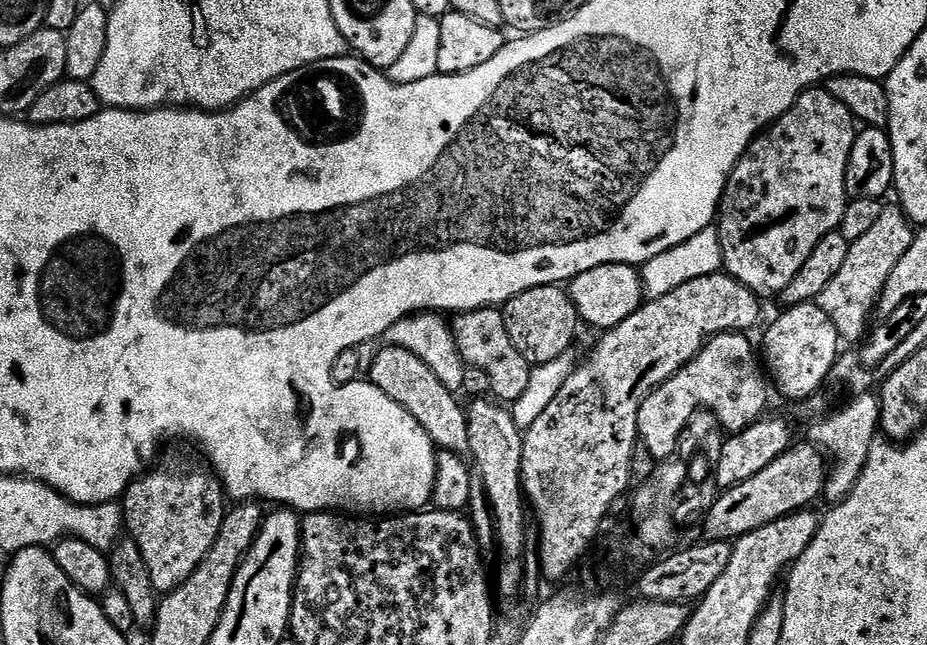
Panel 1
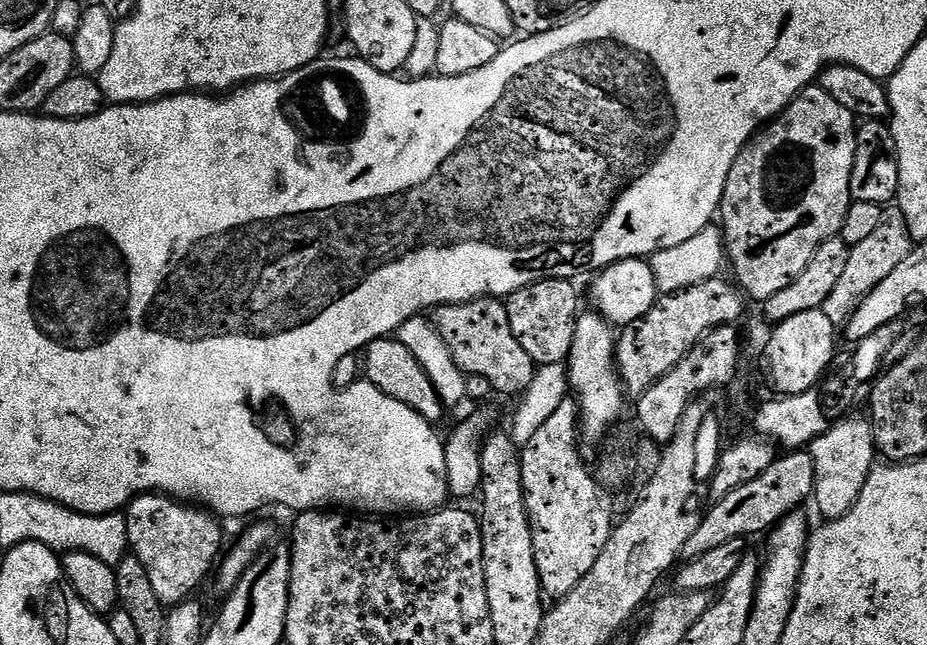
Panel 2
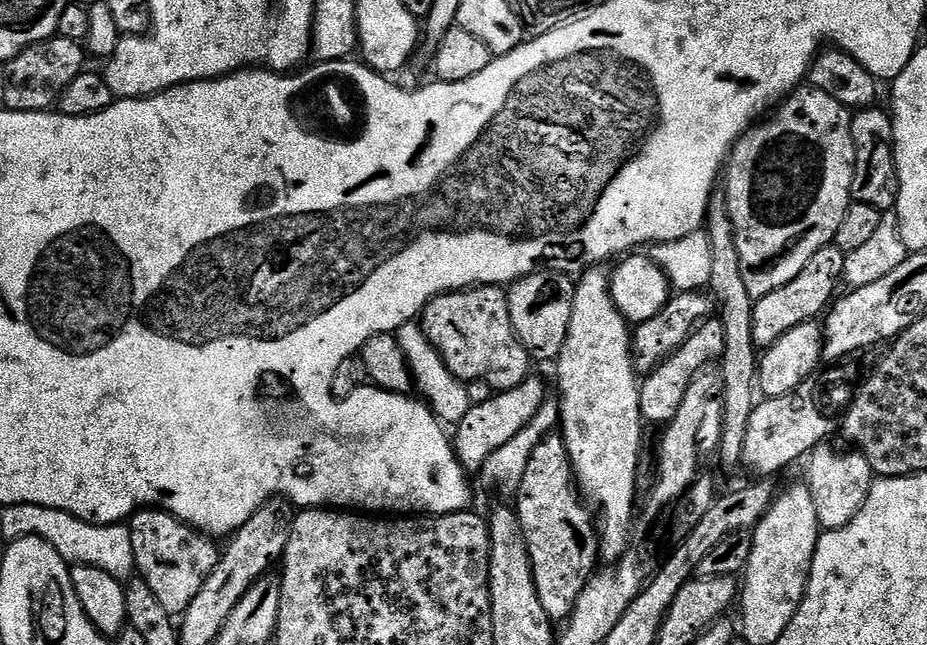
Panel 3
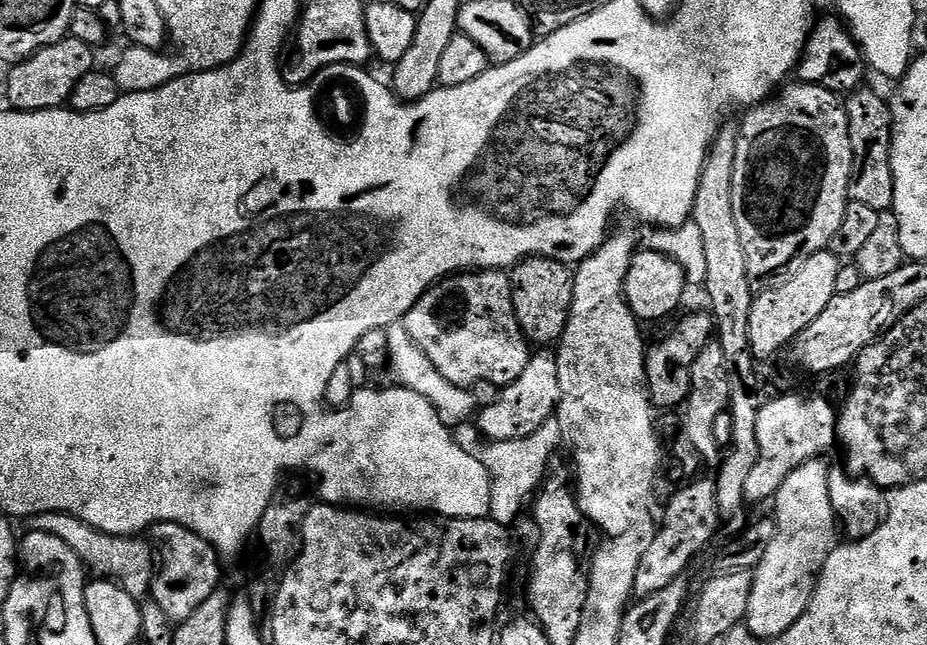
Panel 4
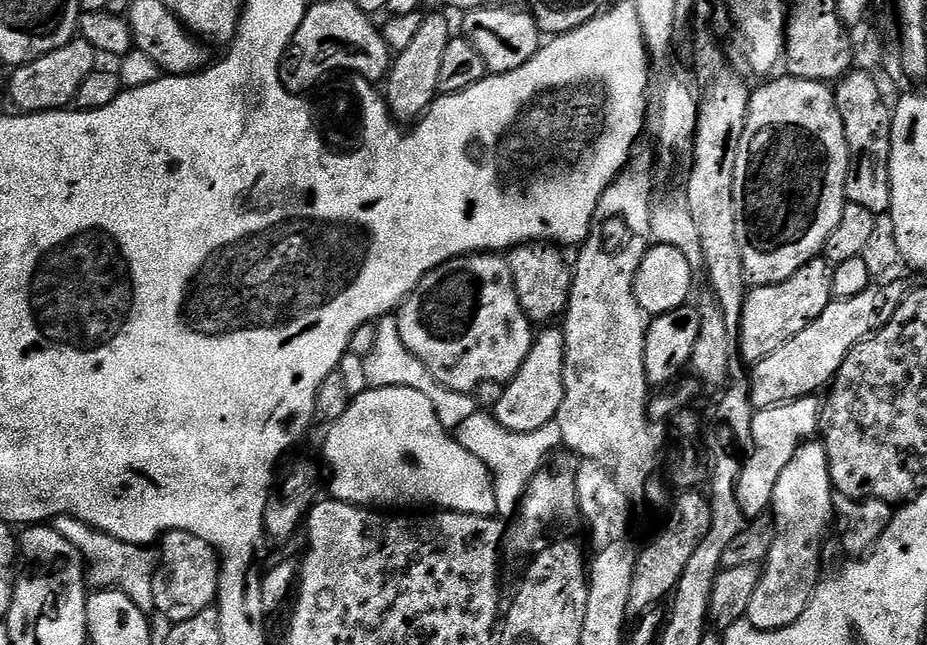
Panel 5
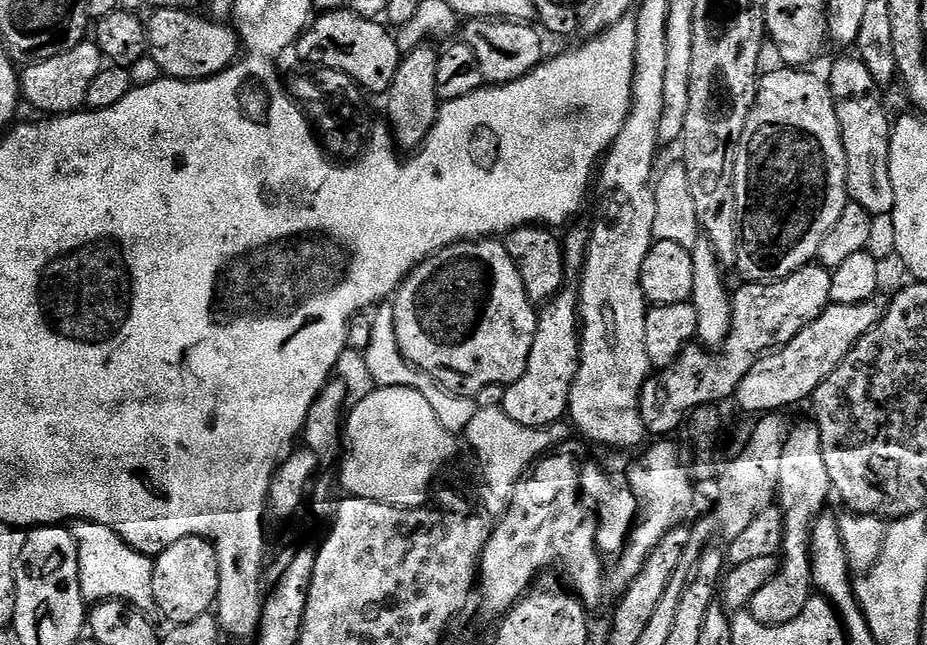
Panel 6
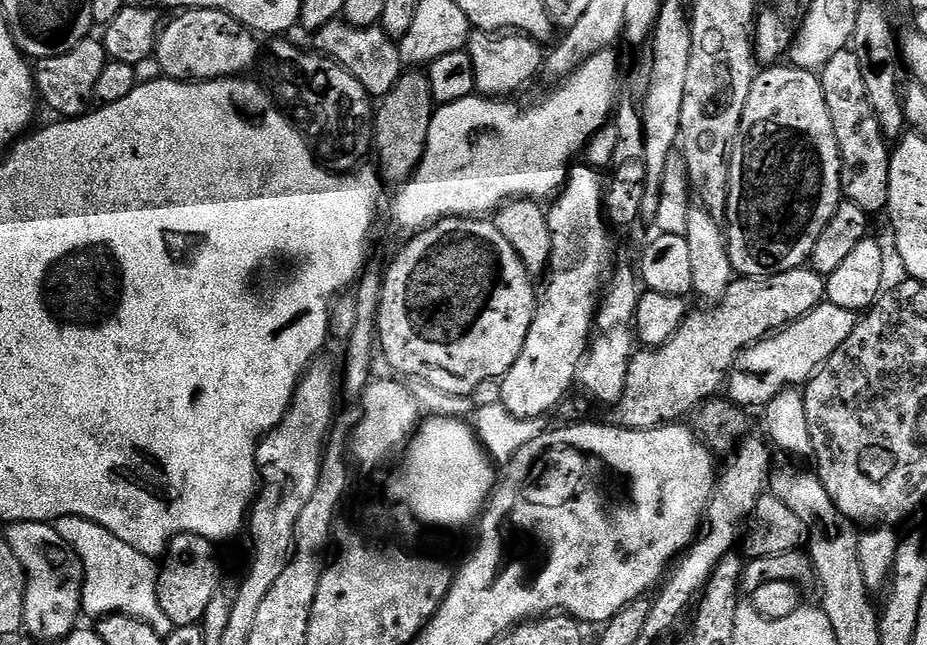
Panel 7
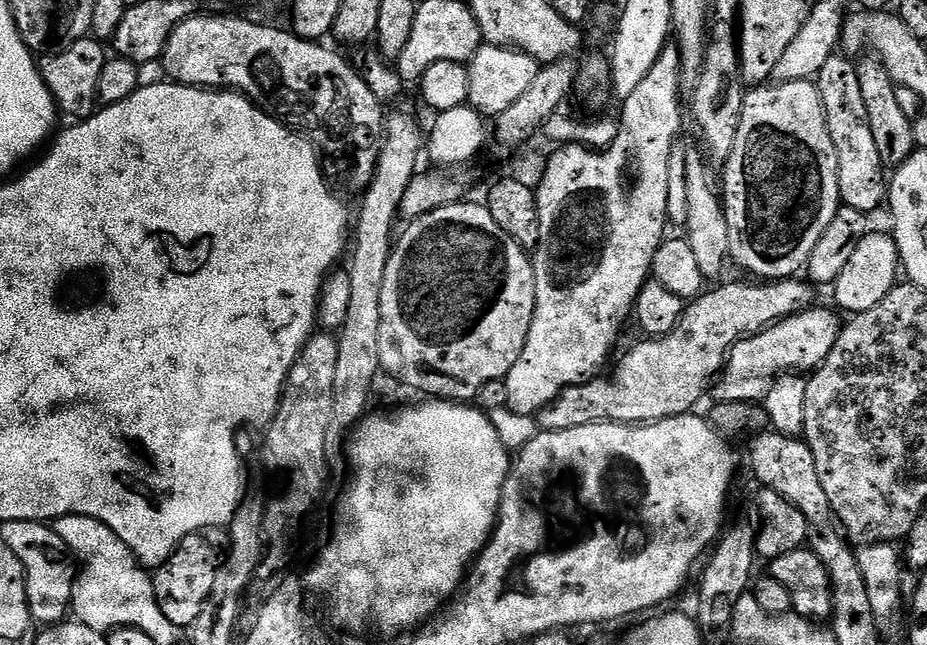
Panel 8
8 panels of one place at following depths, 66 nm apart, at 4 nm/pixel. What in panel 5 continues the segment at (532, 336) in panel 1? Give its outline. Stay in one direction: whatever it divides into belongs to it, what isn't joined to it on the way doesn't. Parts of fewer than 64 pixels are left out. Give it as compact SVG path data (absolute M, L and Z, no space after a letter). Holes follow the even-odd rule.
M547 242L520 244L507 253L508 269L518 294L518 302L533 325L548 326L559 321L568 311L568 299L572 289L573 265L563 256L561 249Z

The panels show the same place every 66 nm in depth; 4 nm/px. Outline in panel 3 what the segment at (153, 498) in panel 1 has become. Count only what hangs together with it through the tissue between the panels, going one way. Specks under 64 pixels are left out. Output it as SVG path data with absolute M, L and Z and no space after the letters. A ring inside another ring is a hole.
M142 508L131 517L132 541L139 575L171 614L182 614L194 602L198 590L220 560L221 549L211 536L183 524L176 516L155 508Z

